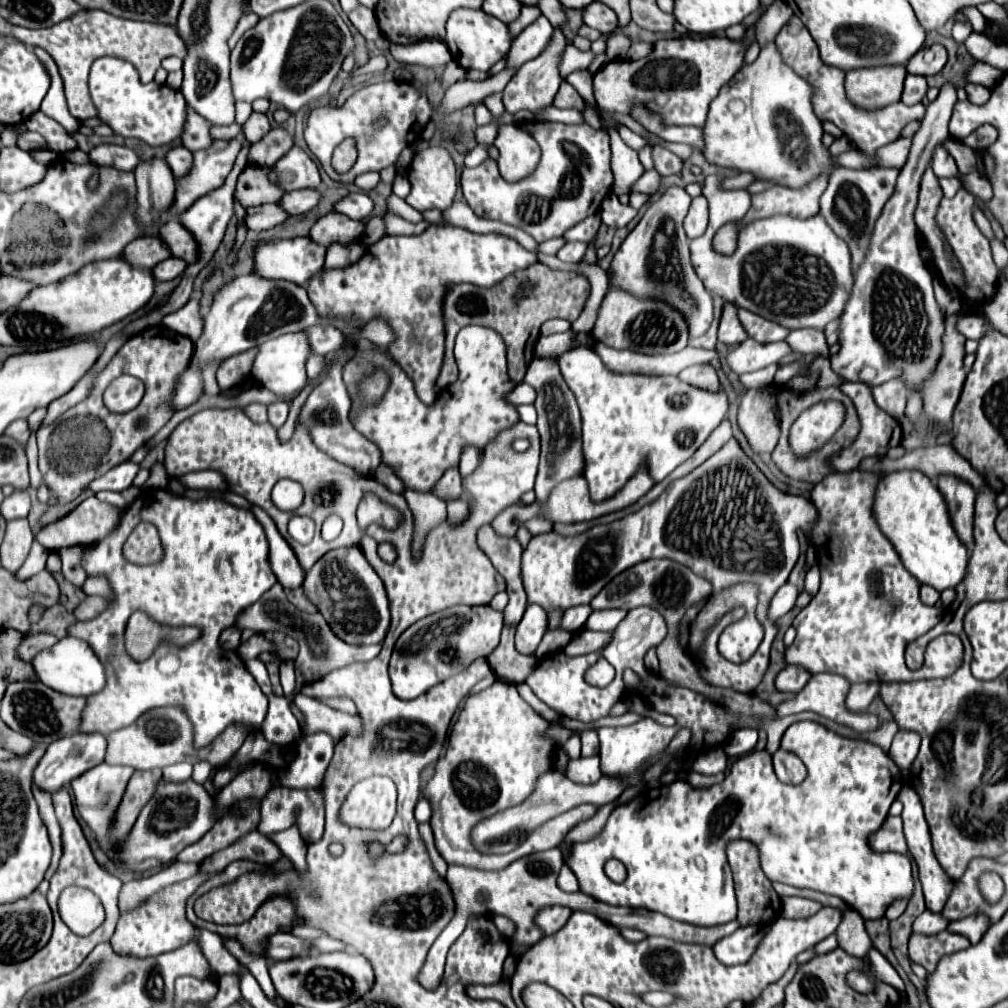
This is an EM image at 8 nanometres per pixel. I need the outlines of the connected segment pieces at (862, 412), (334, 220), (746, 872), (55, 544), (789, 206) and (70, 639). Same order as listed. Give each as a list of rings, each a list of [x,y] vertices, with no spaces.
[[[844,382],[842,392],[846,392],[852,398],[852,402],[858,410],[858,416],[860,416],[860,424],[862,424],[862,432],[858,434],[858,440],[854,440],[854,444],[850,448],[846,448],[846,452],[842,452],[842,456],[838,456],[838,472],[850,472],[850,470],[858,468],[862,458],[886,456],[890,444],[900,444],[902,430],[900,430],[898,420],[894,420],[890,414],[886,414],[884,410],[880,410],[876,406],[872,392],[870,392],[870,386],[862,384],[862,382]]]
[[[332,212],[322,216],[310,230],[310,238],[318,244],[324,244],[326,248],[330,244],[342,244],[348,246],[364,236],[364,222],[356,222],[344,214]]]
[[[730,840],[728,846],[726,846],[726,856],[728,856],[728,864],[732,868],[732,876],[734,876],[734,884],[736,884],[740,926],[768,924],[770,920],[774,920],[778,896],[772,890],[770,880],[766,880],[766,876],[762,876],[762,870],[760,870],[760,864],[758,864],[758,850],[754,848],[754,844],[750,844],[746,840]]]
[[[90,496],[82,504],[78,504],[70,514],[42,528],[36,540],[46,550],[94,544],[98,538],[106,536],[110,528],[114,528],[118,516],[120,508],[104,504],[96,496]]]
[[[820,174],[804,188],[786,188],[774,186],[766,192],[752,196],[750,220],[768,218],[772,214],[790,214],[798,218],[810,218],[820,210],[820,196],[828,184],[828,176]]]
[[[66,636],[58,640],[52,648],[46,652],[40,652],[34,660],[32,666],[38,674],[38,680],[44,682],[46,686],[54,688],[56,692],[66,692],[70,696],[92,696],[106,686],[106,670],[98,656],[92,652],[92,648],[74,636]]]

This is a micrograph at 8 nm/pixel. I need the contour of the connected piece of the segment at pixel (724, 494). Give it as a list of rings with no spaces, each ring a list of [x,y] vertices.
[[[732,438],[698,470],[690,472],[686,480],[672,482],[656,502],[628,514],[622,520],[606,526],[594,526],[574,538],[564,538],[556,532],[534,536],[522,554],[522,580],[526,594],[540,596],[536,604],[540,604],[546,612],[590,604],[590,600],[614,576],[652,558],[670,558],[686,564],[692,572],[710,580],[712,588],[754,582],[762,588],[760,596],[766,596],[766,600],[758,600],[756,608],[756,618],[764,626],[764,640],[760,648],[742,664],[728,662],[720,656],[716,648],[718,636],[726,626],[744,616],[744,610],[738,608],[730,616],[724,616],[712,628],[710,636],[706,636],[706,644],[702,646],[702,660],[706,660],[706,664],[698,664],[702,676],[706,676],[710,684],[726,686],[738,692],[754,692],[768,668],[770,646],[778,634],[778,626],[768,618],[770,600],[788,580],[800,556],[800,522],[816,518],[816,514],[818,512],[812,502],[802,496],[788,496],[776,490]]]

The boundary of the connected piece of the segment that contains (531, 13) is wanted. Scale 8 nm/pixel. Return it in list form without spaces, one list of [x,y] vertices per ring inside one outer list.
[[[524,6],[522,8],[522,14],[520,14],[520,18],[514,22],[514,24],[510,24],[508,28],[510,28],[510,32],[512,32],[512,36],[518,36],[526,26],[530,26],[538,16],[540,16],[542,12],[540,12],[540,8],[538,6]]]

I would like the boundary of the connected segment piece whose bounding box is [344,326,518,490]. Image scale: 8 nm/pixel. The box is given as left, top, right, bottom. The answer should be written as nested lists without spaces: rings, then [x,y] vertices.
[[[482,326],[462,328],[462,332],[456,336],[454,356],[460,368],[460,378],[450,388],[440,392],[432,408],[426,408],[418,400],[412,380],[402,368],[392,364],[386,354],[356,352],[356,356],[344,368],[344,382],[348,386],[350,398],[354,398],[354,384],[350,384],[350,380],[364,376],[362,366],[358,366],[364,358],[374,360],[374,364],[386,364],[386,368],[390,368],[390,388],[382,398],[382,404],[360,412],[358,420],[354,420],[354,428],[378,444],[382,450],[382,462],[390,464],[398,472],[406,488],[430,490],[440,480],[446,464],[458,464],[464,446],[474,444],[484,448],[484,444],[488,444],[488,440],[492,440],[500,430],[518,422],[516,408],[504,400],[504,394],[512,390],[514,384],[506,380],[506,348],[502,336]]]

